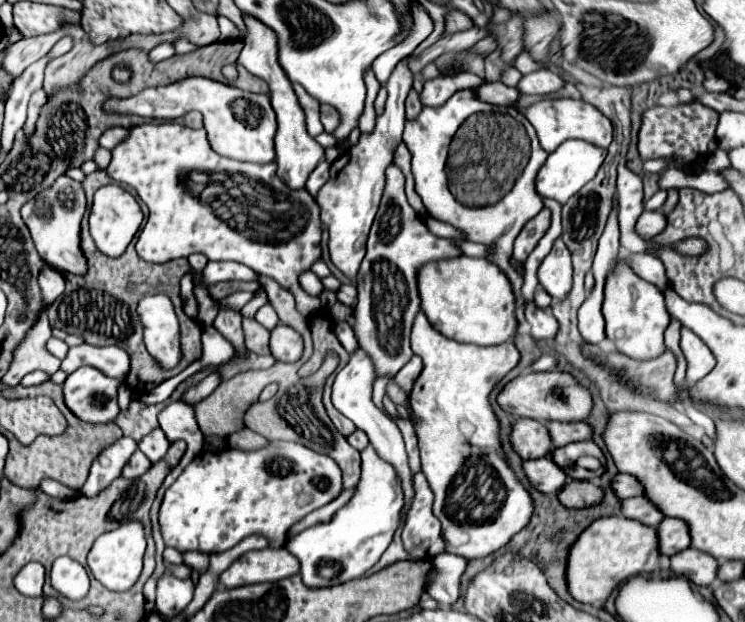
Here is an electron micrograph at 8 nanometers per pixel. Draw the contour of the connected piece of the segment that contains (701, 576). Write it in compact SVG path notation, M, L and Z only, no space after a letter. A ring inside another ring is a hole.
M689 547L671 557L671 571L675 575L689 579L695 585L709 587L715 581L717 561L713 557L709 557L707 553L701 553L699 549Z

